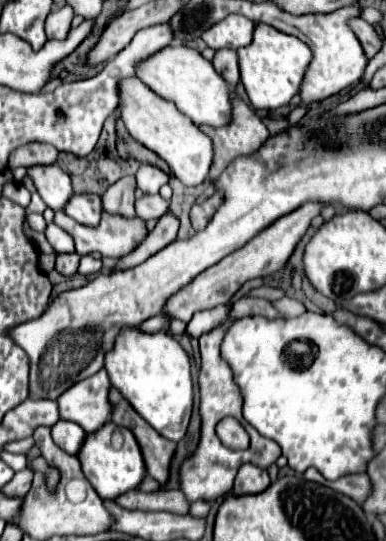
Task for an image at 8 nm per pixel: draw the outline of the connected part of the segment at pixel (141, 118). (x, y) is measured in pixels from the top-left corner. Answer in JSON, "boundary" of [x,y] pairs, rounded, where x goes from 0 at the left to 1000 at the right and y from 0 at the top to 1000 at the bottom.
{"boundary":[[[319,144],[308,163],[308,203],[329,244],[376,274],[412,285],[438,303],[448,325],[479,344],[521,340],[541,322],[552,296],[547,259],[526,251],[526,244],[495,226],[495,218],[469,211],[448,189],[422,185],[417,177],[391,170],[360,144]]]}

